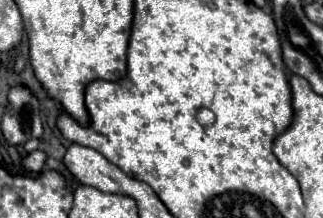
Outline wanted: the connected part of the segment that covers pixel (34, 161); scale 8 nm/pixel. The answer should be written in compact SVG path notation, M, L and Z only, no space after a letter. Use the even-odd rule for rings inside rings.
M41 150L33 151L33 153L29 153L29 155L25 155L25 157L21 159L23 169L25 169L25 171L35 171L35 173L42 171L43 163L45 163L45 153Z

